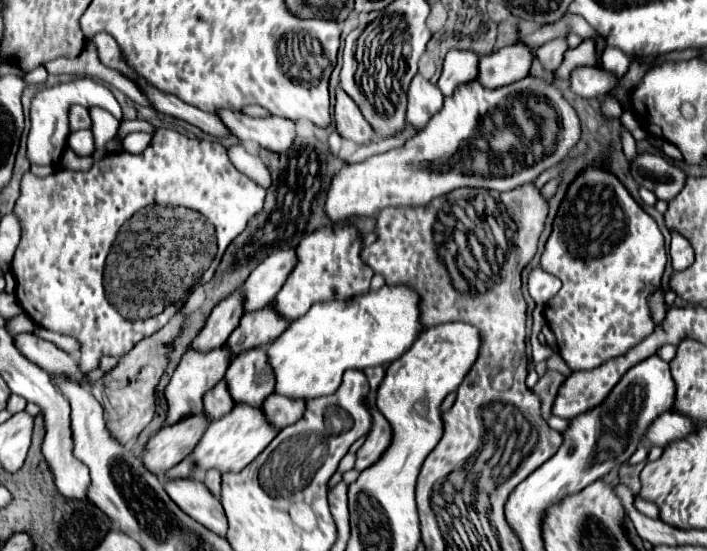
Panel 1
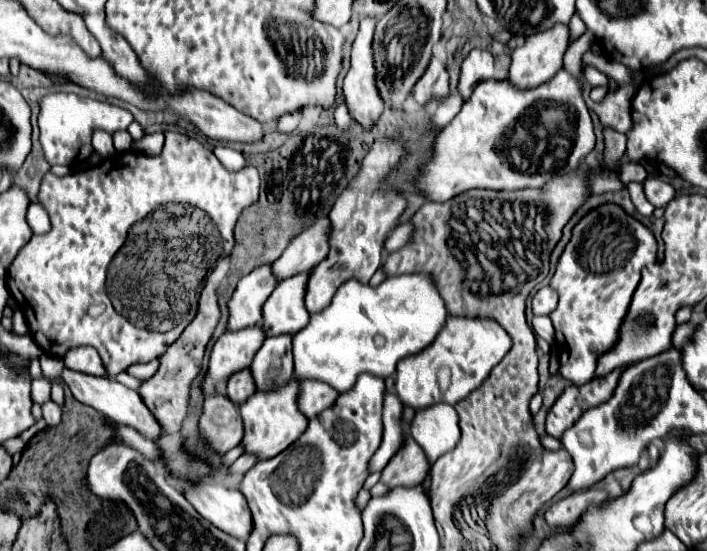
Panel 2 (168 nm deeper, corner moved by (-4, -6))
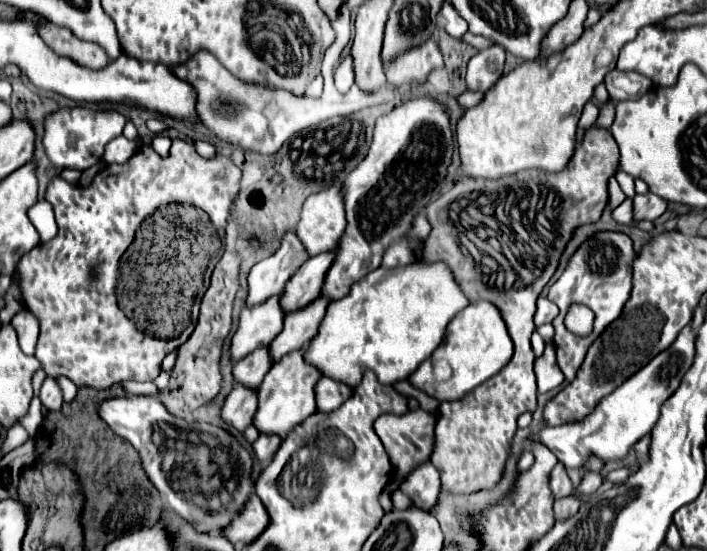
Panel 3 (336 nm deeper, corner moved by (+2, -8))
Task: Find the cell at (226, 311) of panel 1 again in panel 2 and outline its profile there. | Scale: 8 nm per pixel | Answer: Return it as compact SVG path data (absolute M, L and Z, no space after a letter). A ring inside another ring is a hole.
M260 265L252 273L240 279L228 307L230 321L228 331L252 327L262 321L262 305L278 285L278 279L272 273L272 265Z

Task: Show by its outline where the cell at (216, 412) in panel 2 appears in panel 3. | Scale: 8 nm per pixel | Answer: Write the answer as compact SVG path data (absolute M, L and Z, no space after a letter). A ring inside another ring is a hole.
M236 385L226 397L220 417L224 419L226 425L234 427L238 433L244 433L244 429L252 423L254 411L256 411L256 391Z

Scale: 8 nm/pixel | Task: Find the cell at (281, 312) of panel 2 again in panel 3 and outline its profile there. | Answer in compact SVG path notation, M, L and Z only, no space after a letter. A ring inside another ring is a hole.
M320 253L310 257L286 283L280 295L280 307L284 313L300 311L320 295L324 275L334 259L334 253Z

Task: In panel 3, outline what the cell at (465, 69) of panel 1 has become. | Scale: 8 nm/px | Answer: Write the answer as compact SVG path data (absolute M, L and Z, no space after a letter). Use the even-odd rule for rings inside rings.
M490 47L486 51L476 53L468 61L466 71L466 87L468 91L488 91L492 83L502 75L504 69L504 49Z

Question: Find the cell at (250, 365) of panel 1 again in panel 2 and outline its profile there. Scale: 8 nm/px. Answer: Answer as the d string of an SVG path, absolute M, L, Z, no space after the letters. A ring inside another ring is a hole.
M294 335L268 337L256 353L254 361L250 363L250 369L256 377L258 389L272 389L284 385L294 373L292 337Z

